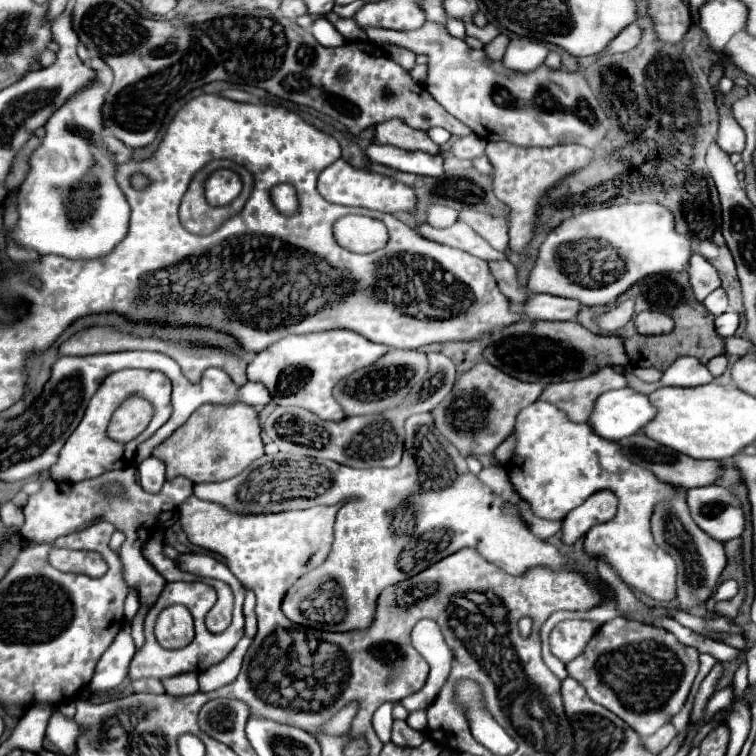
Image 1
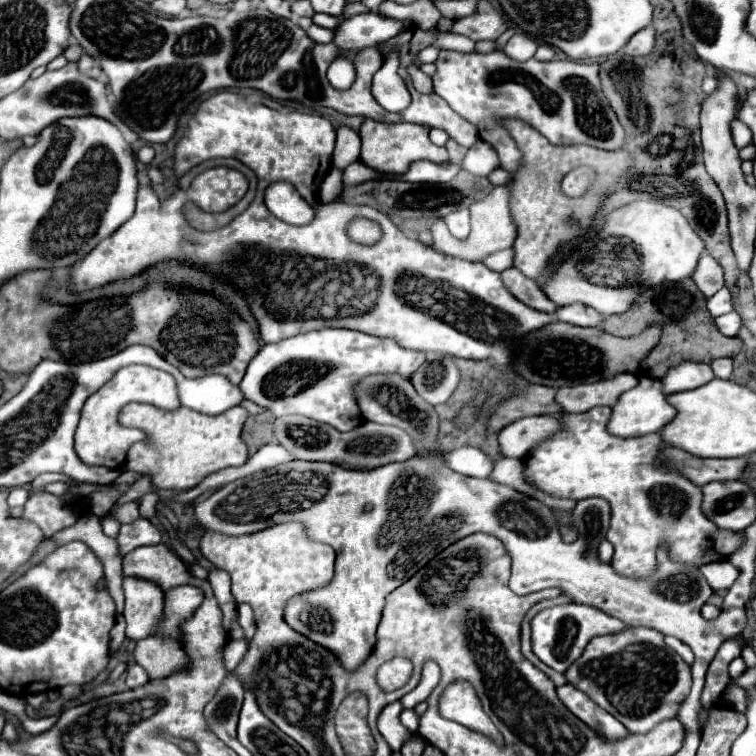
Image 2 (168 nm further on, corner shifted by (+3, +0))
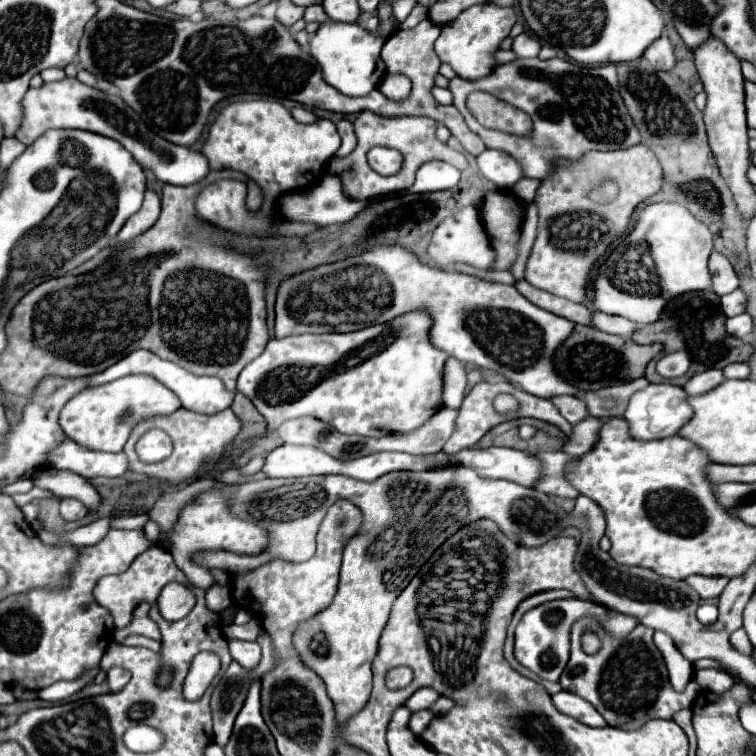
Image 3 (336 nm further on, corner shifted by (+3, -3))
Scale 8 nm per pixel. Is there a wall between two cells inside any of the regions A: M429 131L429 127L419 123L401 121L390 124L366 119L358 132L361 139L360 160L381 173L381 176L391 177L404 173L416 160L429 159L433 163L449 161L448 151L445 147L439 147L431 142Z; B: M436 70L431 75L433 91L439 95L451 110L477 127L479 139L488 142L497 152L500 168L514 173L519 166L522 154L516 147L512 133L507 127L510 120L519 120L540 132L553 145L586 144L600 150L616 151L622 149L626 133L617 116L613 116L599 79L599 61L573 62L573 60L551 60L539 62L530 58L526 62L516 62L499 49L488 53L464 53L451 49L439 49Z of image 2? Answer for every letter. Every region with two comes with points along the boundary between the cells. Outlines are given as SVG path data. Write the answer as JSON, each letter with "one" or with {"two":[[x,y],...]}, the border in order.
{"A":"one","B":"one"}

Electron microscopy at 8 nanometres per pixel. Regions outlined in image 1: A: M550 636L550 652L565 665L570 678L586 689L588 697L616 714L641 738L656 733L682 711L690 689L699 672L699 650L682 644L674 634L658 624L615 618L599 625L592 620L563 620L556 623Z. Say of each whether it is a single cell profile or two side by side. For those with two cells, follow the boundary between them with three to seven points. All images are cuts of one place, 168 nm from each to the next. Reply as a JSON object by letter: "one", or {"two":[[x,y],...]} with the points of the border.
{"A":{"two":[[599,625],[588,641],[584,651],[565,665]]}}

